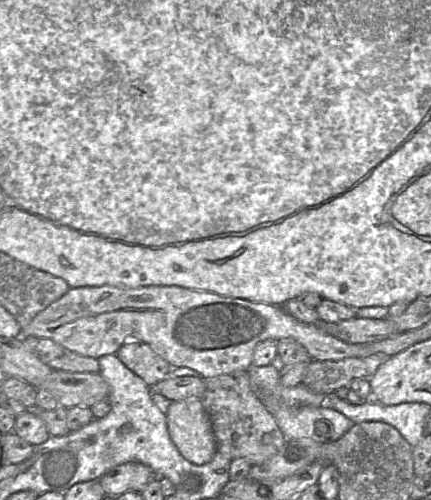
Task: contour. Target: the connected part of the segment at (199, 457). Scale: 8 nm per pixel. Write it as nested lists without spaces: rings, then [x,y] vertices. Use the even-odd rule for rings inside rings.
[[[201,398],[172,401],[166,419],[170,438],[187,461],[204,465],[212,460],[217,444]]]

